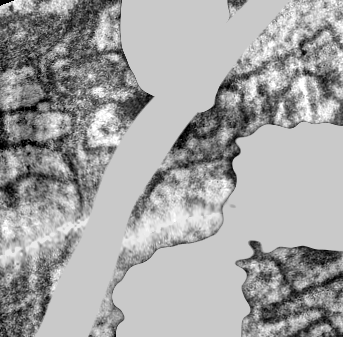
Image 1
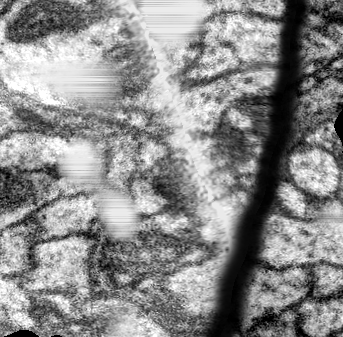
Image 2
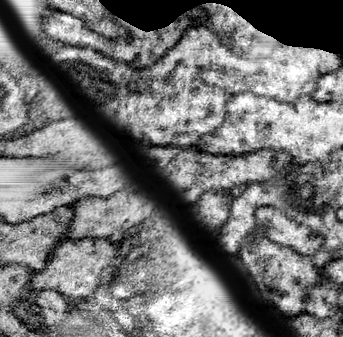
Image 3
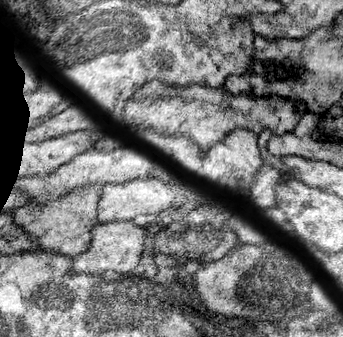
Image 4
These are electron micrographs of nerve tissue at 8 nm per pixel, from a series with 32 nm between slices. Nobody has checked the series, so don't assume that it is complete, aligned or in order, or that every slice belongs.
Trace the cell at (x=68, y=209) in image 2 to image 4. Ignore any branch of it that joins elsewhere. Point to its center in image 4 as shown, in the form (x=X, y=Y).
(x=147, y=197)

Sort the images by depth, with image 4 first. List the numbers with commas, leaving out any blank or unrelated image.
4, 1, 3, 2

